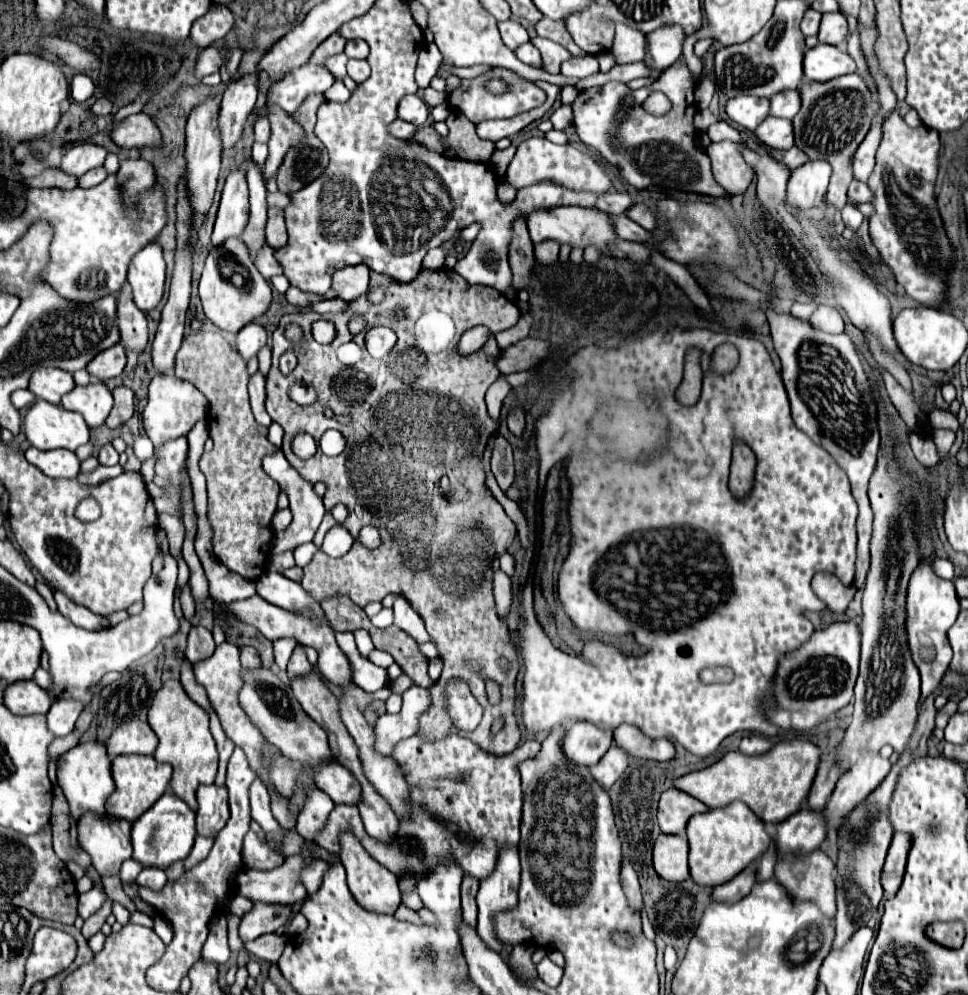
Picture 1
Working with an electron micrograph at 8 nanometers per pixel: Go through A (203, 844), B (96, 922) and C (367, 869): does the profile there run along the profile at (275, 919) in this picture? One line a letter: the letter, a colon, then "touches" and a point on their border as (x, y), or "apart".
A: apart
B: apart
C: apart

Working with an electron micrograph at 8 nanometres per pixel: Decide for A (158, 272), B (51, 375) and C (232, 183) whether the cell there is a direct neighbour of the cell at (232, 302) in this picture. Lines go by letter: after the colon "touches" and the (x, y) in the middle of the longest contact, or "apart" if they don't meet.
A: apart
B: apart
C: touches (227, 239)

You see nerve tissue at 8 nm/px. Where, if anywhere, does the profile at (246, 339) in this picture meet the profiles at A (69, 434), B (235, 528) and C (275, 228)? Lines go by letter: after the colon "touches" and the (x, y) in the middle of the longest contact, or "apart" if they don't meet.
A: apart
B: touches (238, 353)
C: apart

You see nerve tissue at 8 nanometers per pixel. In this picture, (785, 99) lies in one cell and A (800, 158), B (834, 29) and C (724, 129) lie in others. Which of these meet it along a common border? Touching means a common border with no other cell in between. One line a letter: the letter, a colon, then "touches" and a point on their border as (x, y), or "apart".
A: apart
B: apart
C: apart

